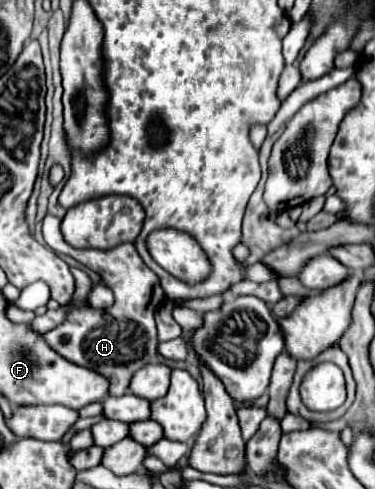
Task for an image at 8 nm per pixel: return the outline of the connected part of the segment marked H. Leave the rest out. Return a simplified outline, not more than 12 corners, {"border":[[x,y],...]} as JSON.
{"border":[[134,244],[52,250],[98,272],[115,299],[42,334],[62,358],[104,374],[110,396],[158,356],[154,312],[166,298]]}

